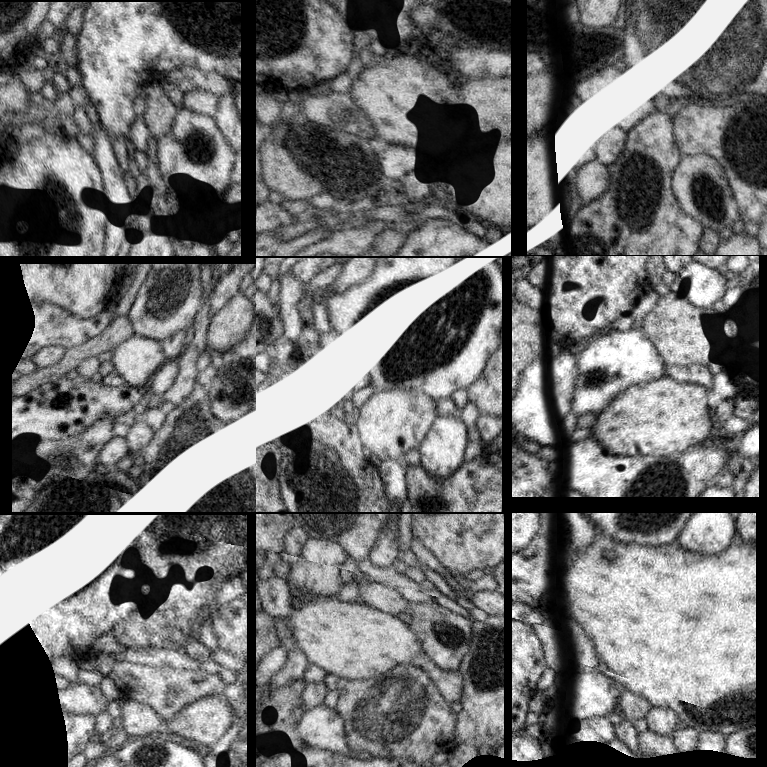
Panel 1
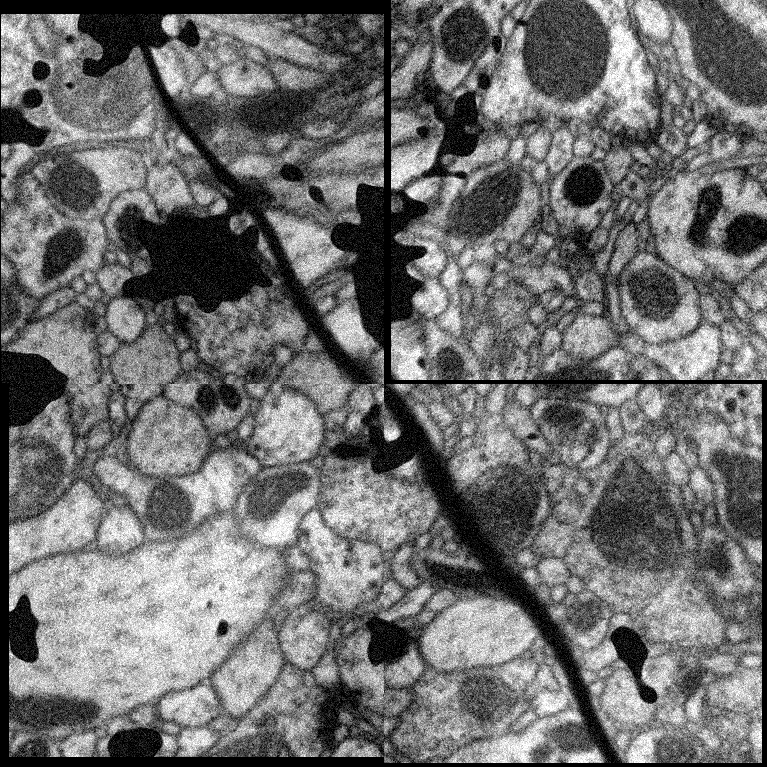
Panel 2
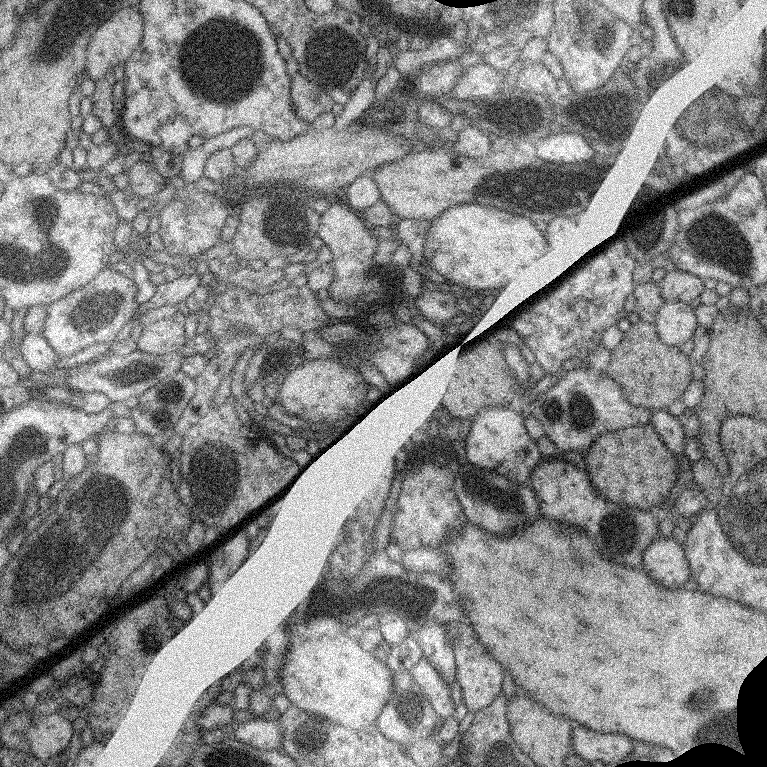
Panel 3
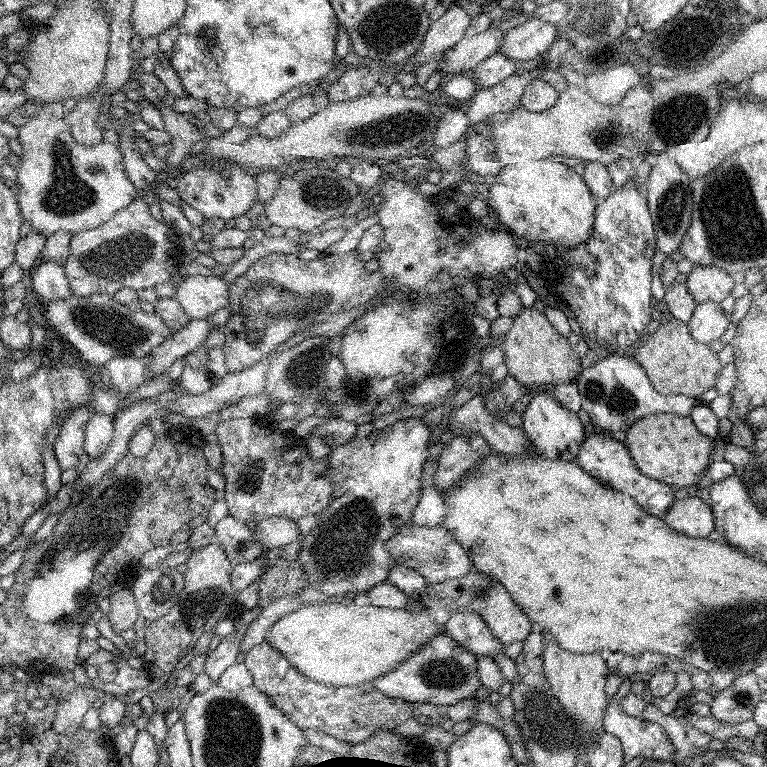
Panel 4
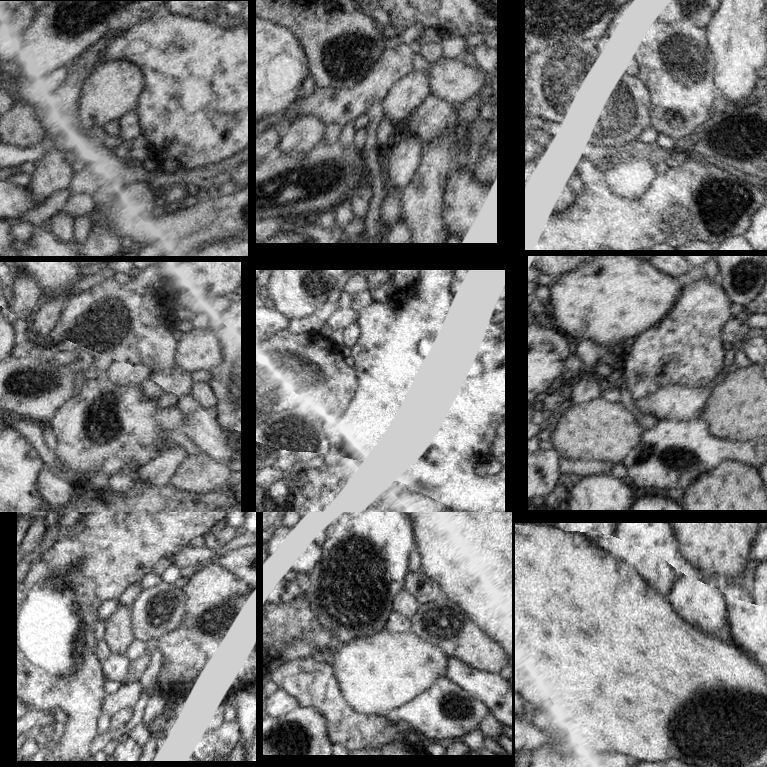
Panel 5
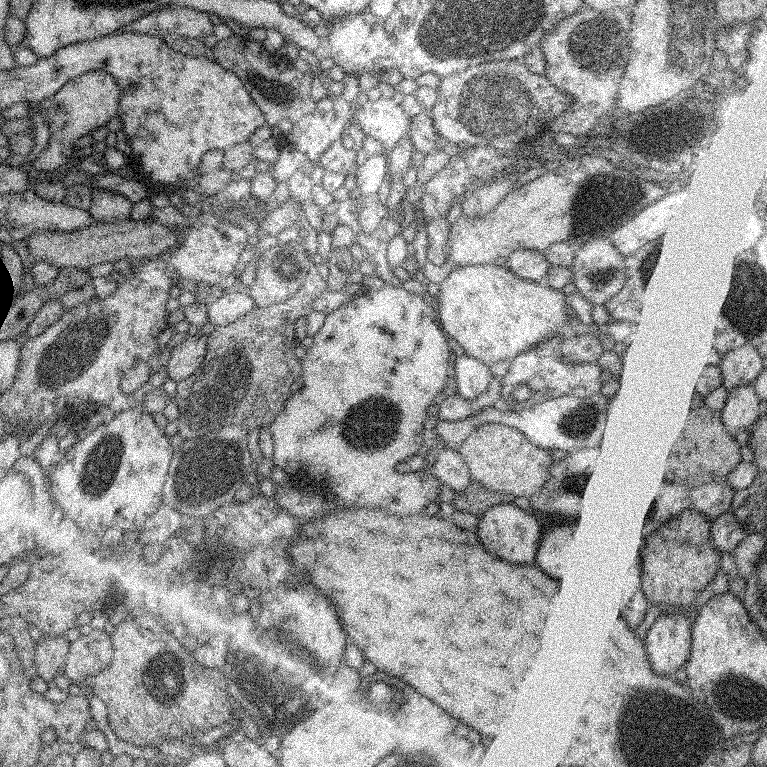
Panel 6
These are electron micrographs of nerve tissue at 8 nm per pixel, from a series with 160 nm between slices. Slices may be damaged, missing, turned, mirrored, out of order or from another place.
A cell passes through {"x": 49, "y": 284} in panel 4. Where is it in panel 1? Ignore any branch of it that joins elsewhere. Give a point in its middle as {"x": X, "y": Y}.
{"x": 136, "y": 359}

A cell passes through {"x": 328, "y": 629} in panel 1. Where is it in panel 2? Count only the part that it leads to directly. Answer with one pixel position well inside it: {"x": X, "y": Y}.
{"x": 475, "y": 633}

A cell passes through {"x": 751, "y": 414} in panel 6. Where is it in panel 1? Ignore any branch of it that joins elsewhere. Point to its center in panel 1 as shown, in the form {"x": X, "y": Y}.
{"x": 702, "y": 286}

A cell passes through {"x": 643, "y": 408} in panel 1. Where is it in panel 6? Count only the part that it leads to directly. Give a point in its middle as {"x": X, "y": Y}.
{"x": 675, "y": 563}

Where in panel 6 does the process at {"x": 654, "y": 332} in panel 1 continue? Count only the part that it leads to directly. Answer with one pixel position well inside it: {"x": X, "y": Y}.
{"x": 698, "y": 452}

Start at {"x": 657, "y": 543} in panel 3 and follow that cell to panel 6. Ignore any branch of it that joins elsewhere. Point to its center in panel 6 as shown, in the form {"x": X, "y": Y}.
{"x": 667, "y": 641}

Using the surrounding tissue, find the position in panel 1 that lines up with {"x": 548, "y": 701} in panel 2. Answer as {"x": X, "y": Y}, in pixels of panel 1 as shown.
{"x": 332, "y": 727}

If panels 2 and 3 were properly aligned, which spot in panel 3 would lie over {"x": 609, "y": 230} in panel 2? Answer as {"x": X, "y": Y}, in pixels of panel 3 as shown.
{"x": 148, "y": 247}

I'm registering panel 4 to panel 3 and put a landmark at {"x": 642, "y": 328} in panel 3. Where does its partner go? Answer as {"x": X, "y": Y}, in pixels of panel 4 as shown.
{"x": 672, "y": 319}

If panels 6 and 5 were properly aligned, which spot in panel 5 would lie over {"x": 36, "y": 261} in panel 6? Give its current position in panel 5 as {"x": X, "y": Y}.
{"x": 47, "y": 243}

